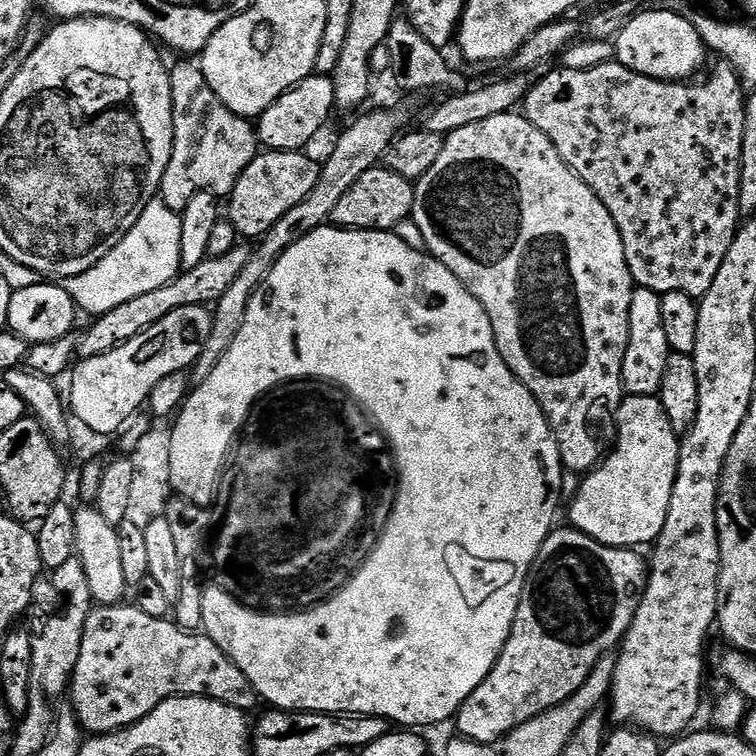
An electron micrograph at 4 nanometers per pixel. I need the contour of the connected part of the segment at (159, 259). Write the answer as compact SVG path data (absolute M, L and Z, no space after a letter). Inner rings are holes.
M157 198L149 202L146 210L142 210L142 218L134 222L134 230L102 258L90 270L77 276L67 277L62 287L70 294L70 298L81 313L89 312L95 318L114 310L114 306L122 306L122 302L131 302L142 294L150 294L150 290L158 290L166 286L180 275L180 251L182 250L182 222L180 213L170 210L164 201Z

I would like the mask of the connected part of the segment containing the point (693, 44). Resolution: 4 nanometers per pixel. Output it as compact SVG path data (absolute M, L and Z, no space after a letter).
M637 11L636 17L616 35L614 43L615 63L655 80L691 81L706 55L705 44L689 17L676 12Z

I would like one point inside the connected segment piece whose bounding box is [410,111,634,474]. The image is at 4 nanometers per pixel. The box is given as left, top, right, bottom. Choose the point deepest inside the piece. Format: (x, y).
(500, 209)

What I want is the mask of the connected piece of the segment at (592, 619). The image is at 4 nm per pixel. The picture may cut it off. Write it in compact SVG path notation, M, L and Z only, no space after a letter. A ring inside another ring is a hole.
M571 526L563 527L549 532L538 550L520 595L510 638L500 651L496 665L454 717L455 731L474 742L495 745L518 726L530 722L530 718L569 700L586 678L590 678L596 663L623 641L634 622L641 595L648 584L649 565L645 557L643 560L639 551L630 548L608 548Z

